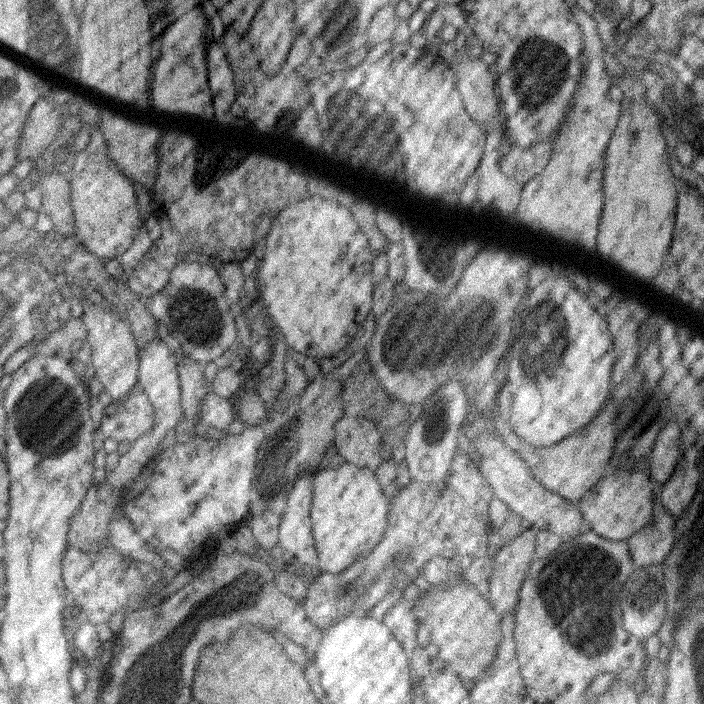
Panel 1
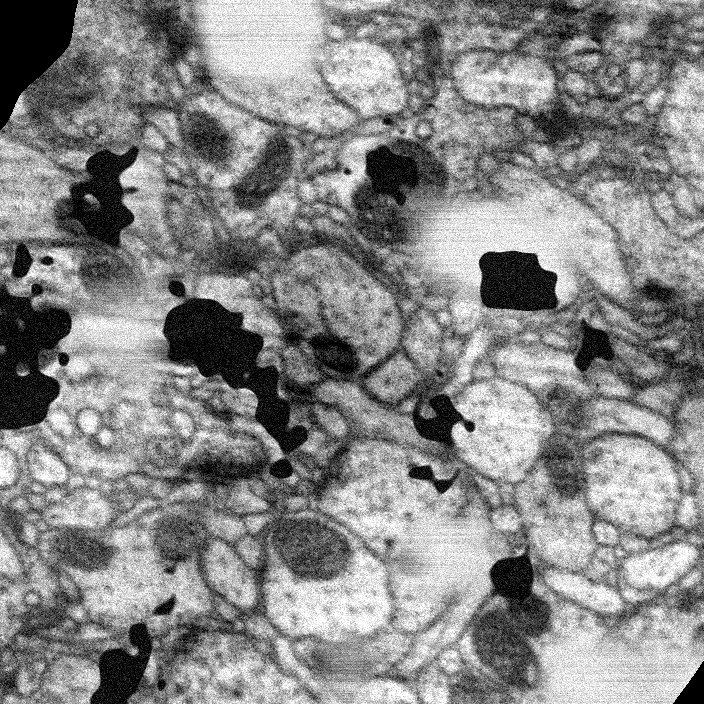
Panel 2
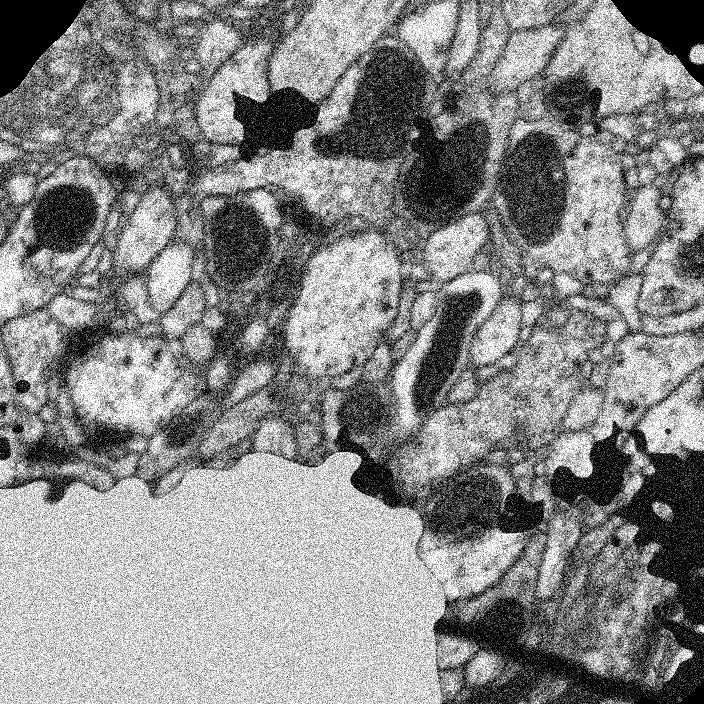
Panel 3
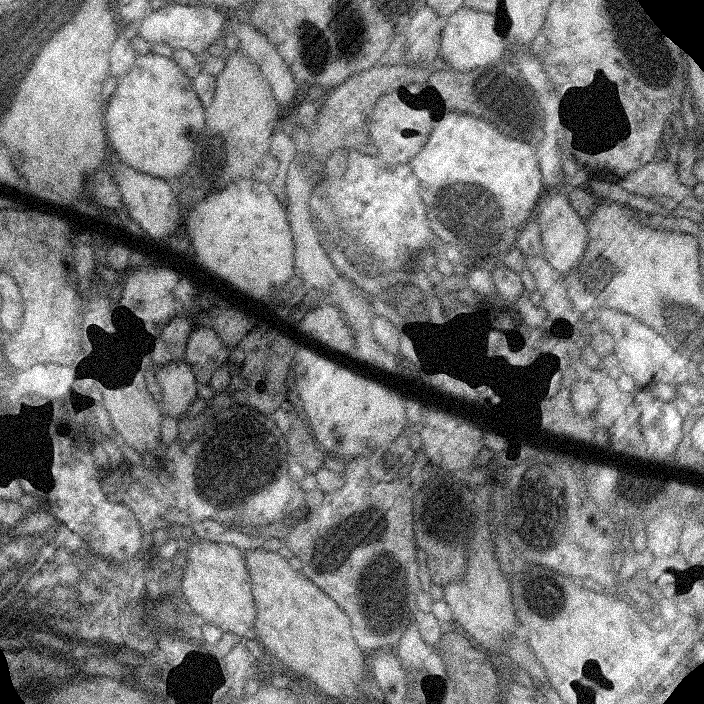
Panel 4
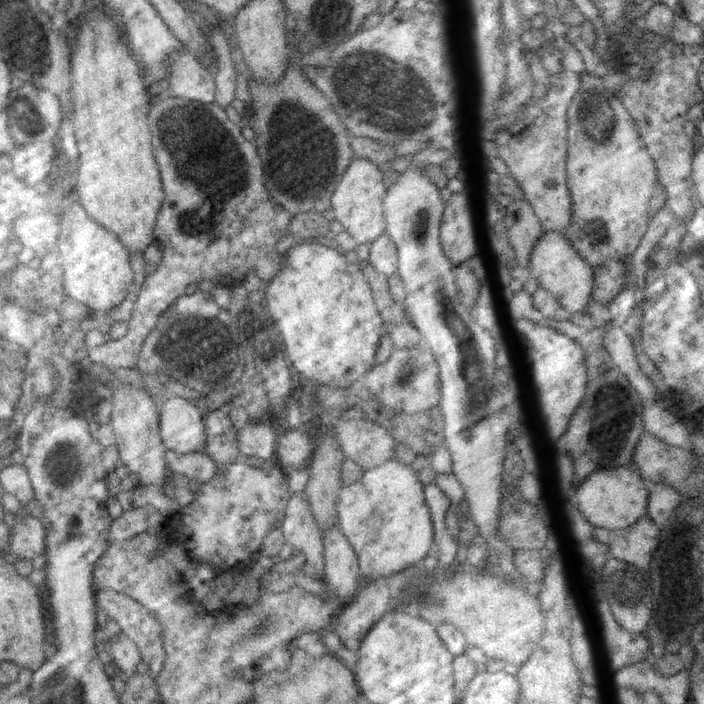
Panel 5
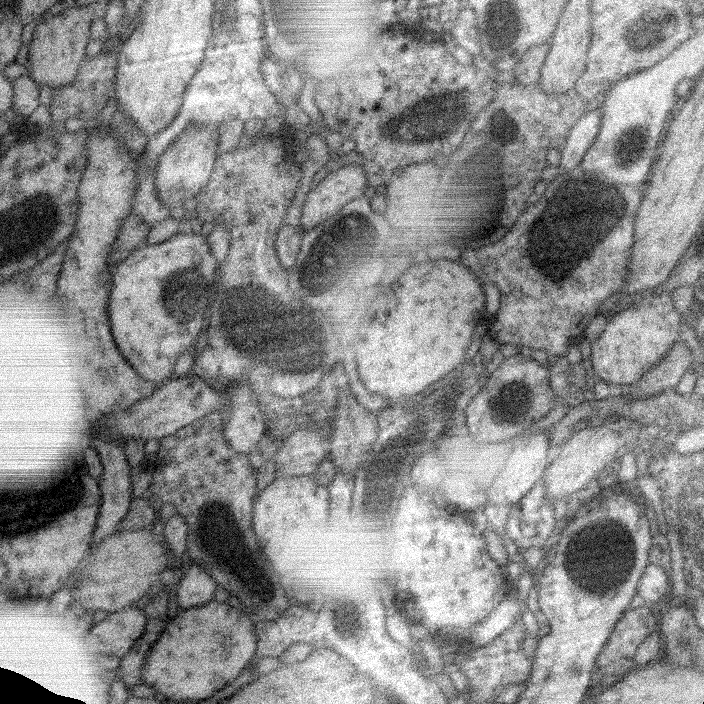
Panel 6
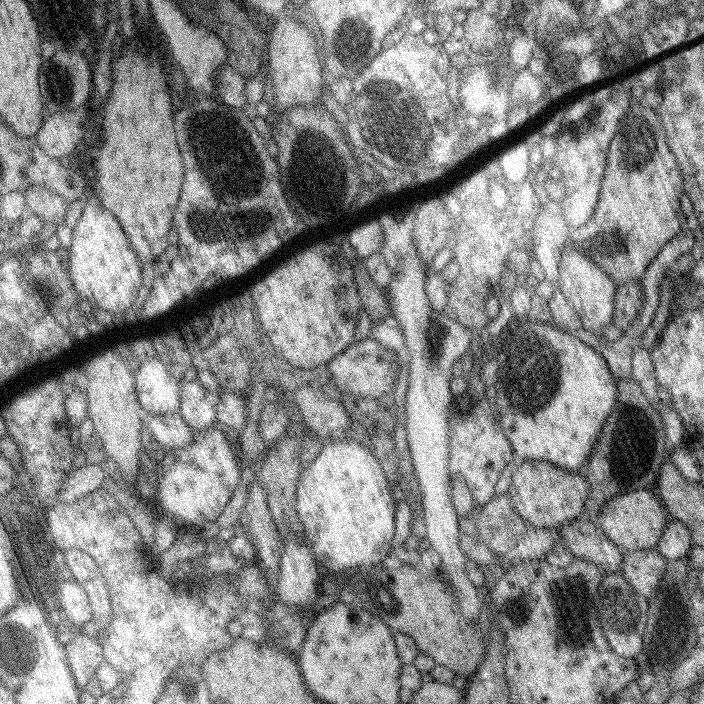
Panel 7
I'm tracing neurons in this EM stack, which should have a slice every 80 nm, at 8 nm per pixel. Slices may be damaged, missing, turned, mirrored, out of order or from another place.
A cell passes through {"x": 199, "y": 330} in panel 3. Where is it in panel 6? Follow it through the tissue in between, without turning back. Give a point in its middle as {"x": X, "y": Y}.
{"x": 463, "y": 494}

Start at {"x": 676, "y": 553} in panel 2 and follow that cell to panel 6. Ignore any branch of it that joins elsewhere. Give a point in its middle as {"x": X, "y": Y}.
{"x": 114, "y": 637}

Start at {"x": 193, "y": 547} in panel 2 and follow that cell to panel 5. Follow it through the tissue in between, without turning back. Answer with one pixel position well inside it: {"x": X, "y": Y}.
{"x": 610, "y": 171}

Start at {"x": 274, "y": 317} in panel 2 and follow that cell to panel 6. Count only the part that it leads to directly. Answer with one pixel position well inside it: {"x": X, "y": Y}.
{"x": 410, "y": 191}

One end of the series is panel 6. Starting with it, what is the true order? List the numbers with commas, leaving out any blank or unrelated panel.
6, 1, 3, 5, 7, 4, 2

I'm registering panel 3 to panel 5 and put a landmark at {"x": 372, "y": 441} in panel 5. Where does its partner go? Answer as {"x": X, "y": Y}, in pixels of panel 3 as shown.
{"x": 278, "y": 439}

